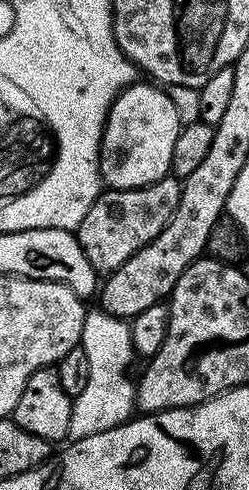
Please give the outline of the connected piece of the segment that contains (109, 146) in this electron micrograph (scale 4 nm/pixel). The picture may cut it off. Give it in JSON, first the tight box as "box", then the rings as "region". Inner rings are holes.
{"box":[99,81,181,191],"region":[[[136,81],[121,92],[113,102],[107,114],[107,123],[103,126],[103,140],[99,146],[99,178],[108,188],[124,191],[153,185],[168,178],[173,161],[173,144],[177,142],[181,118],[175,103],[166,95],[162,86],[151,81]]]}

